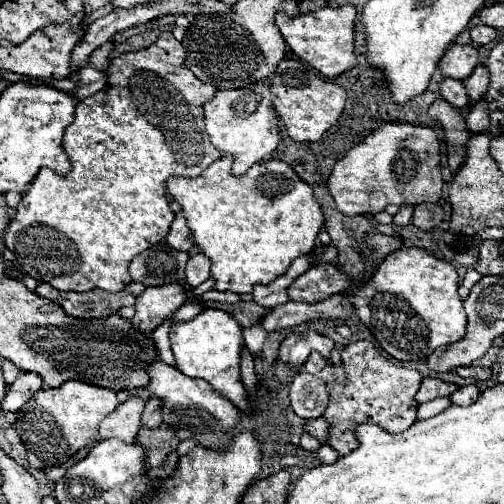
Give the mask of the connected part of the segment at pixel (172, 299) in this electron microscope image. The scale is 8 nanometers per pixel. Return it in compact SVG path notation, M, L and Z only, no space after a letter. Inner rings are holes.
M163 284L155 288L145 288L135 302L135 316L131 318L133 326L143 334L153 332L165 318L171 318L173 312L187 300L183 284Z

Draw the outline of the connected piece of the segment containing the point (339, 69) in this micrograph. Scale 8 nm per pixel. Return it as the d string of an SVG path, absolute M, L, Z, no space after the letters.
M325 6L315 12L299 14L295 18L285 16L283 12L275 14L275 24L279 32L283 34L287 46L307 64L317 68L325 78L335 78L343 74L345 70L353 68L357 64L355 50L353 50L353 28L355 28L355 6Z

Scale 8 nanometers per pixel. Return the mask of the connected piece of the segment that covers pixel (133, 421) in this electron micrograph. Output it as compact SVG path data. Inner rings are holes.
M135 396L117 406L109 416L105 416L99 424L99 436L105 438L119 438L127 444L135 442L135 434L139 432L139 418L143 412L145 400Z

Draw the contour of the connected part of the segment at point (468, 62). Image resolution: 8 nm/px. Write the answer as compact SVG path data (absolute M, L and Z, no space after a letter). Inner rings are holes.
M451 44L439 62L443 76L465 80L477 66L477 48L471 44Z

